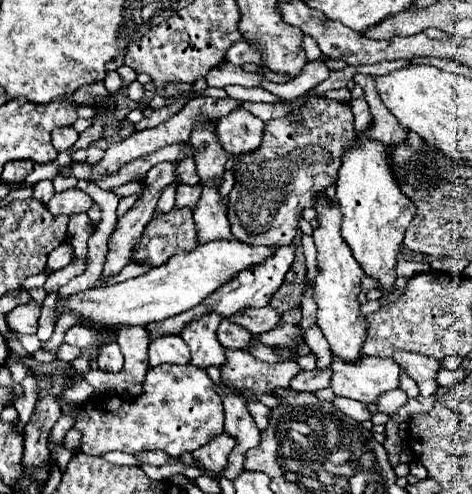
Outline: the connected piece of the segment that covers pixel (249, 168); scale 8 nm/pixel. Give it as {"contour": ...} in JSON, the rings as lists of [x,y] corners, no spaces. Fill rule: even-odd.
{"contour":[[[311,99],[283,119],[265,123],[263,145],[249,155],[237,157],[235,187],[229,193],[229,223],[233,235],[247,245],[283,247],[297,233],[301,209],[313,207],[313,197],[337,181],[341,155],[353,143],[353,111],[349,103]]]}

